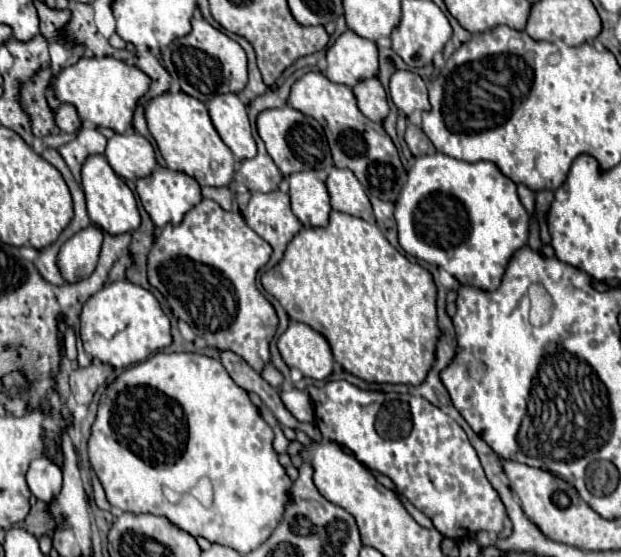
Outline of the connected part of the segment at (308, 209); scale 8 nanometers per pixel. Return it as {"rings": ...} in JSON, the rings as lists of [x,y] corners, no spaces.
{"rings":[[[304,170],[288,176],[288,194],[294,216],[302,226],[326,226],[330,214],[328,190],[324,186],[324,170]]]}

